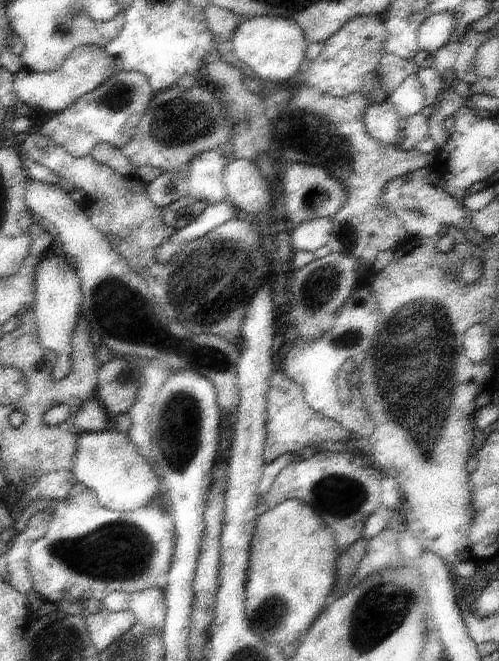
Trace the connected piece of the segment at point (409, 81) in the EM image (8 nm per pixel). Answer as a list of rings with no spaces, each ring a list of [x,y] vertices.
[[[411,74],[407,76],[399,88],[395,88],[389,98],[387,98],[395,110],[397,110],[397,116],[399,120],[405,118],[409,120],[411,116],[419,114],[423,108],[425,108],[425,100],[423,100],[423,86],[421,82],[417,80],[417,74]]]

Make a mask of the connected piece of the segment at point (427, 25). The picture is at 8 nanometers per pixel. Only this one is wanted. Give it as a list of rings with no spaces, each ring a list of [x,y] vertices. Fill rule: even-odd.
[[[447,12],[425,18],[425,22],[419,26],[419,52],[433,56],[441,46],[447,44],[449,36],[453,34],[453,26],[457,26],[457,20]]]

